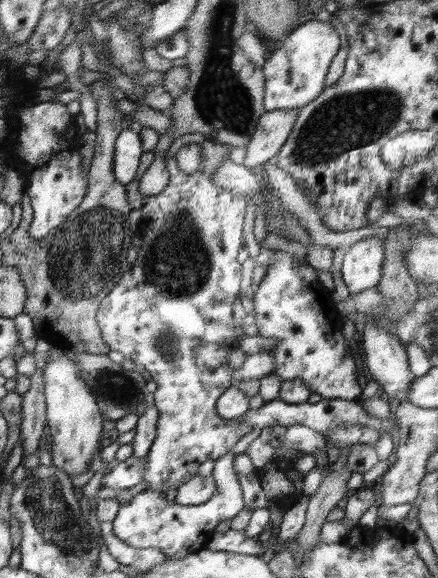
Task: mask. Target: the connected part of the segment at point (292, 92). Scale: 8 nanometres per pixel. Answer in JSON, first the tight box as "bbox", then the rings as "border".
{"bbox":[263,18,341,110],"border":[[[306,18],[288,35],[281,47],[274,51],[263,65],[264,108],[297,110],[311,103],[326,88],[325,80],[332,59],[341,49],[341,39],[331,22]]]}

